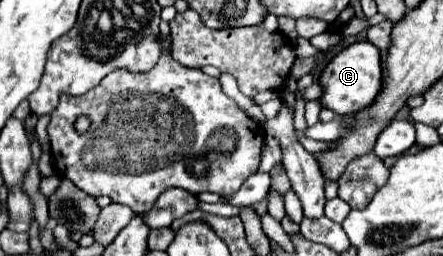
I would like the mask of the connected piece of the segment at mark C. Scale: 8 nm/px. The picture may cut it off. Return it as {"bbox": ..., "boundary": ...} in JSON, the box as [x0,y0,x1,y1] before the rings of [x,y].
{"bbox":[319,41,381,115],"boundary":[[[357,41],[343,47],[319,73],[319,85],[323,95],[321,107],[331,109],[337,115],[349,115],[365,109],[381,89],[381,51],[369,41]]]}

